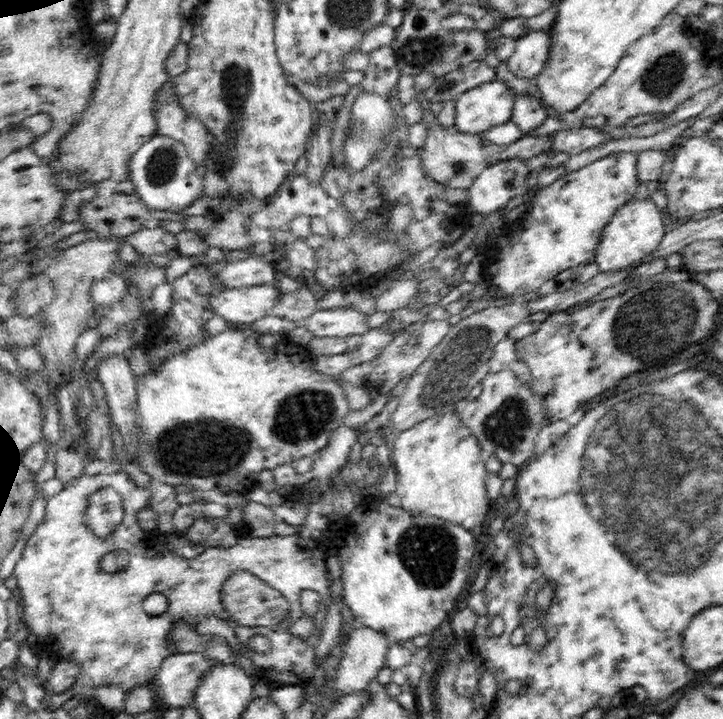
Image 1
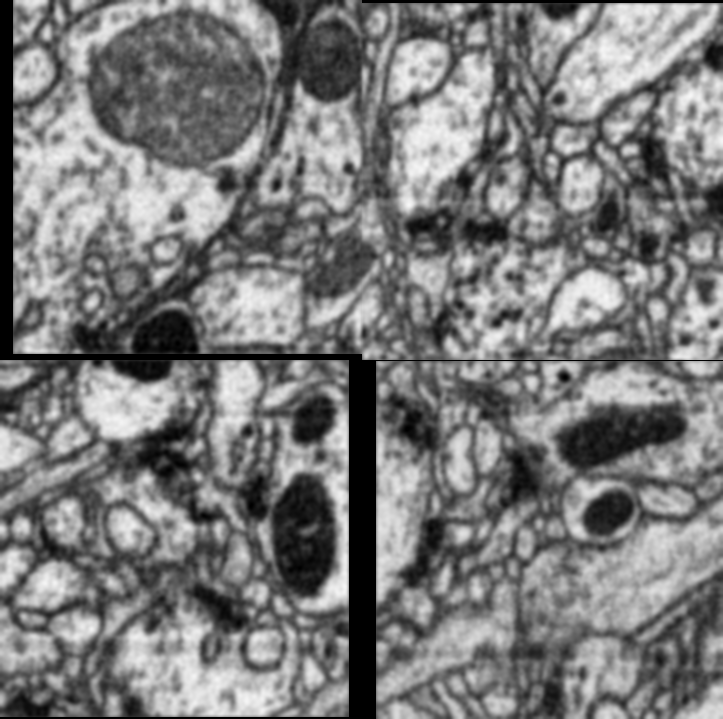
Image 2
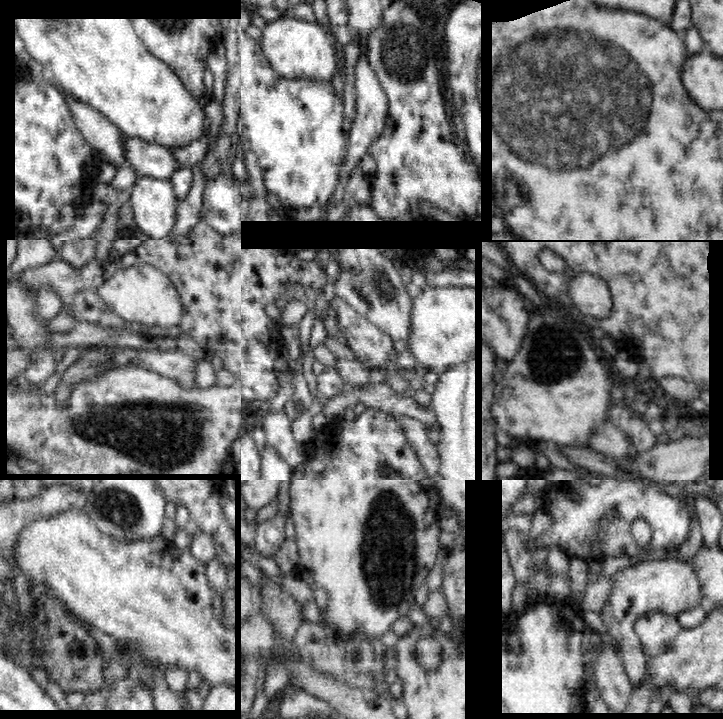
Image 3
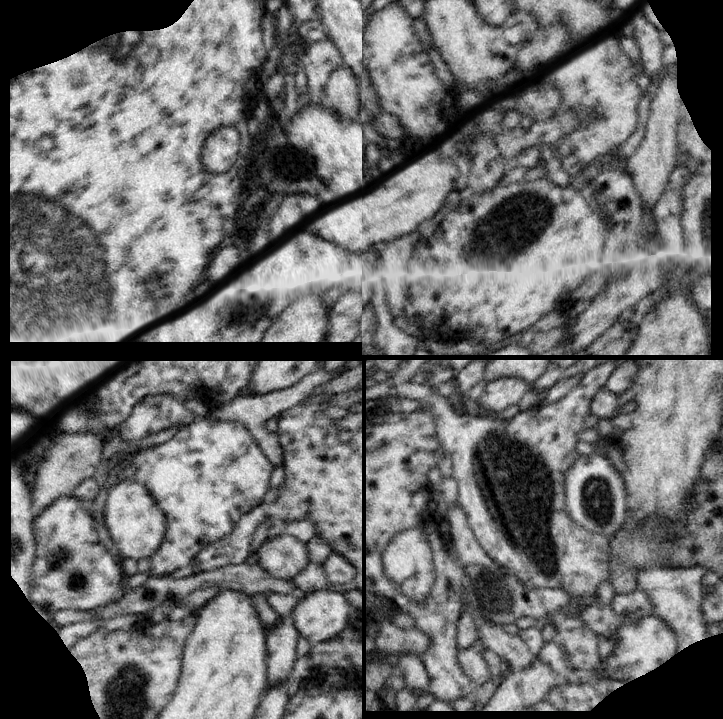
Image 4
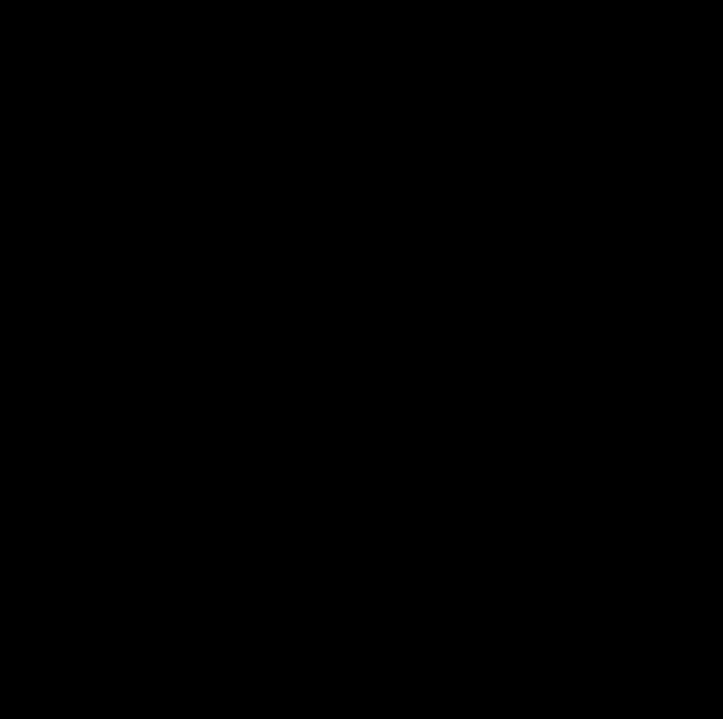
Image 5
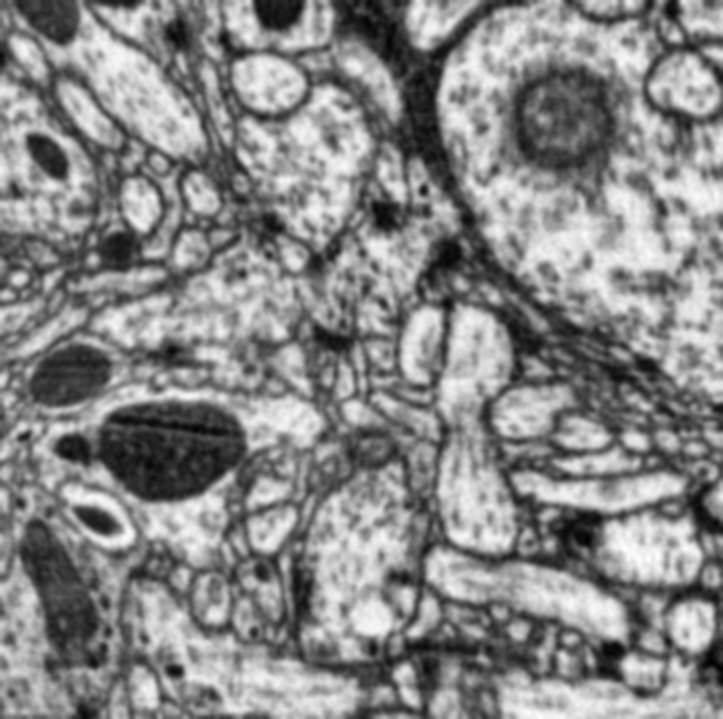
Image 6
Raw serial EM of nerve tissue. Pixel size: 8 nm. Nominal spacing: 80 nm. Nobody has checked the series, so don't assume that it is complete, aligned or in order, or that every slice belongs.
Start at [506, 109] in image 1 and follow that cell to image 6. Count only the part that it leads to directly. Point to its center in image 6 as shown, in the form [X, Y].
[141, 205]

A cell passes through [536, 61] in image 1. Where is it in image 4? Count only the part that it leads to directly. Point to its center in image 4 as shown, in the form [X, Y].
[272, 705]

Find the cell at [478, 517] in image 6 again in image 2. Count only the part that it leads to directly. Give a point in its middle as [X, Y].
[236, 383]

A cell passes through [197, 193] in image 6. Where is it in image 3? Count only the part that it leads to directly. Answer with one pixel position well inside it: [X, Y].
[224, 206]

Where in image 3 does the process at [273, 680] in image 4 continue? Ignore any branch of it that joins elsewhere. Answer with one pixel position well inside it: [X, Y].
[151, 160]

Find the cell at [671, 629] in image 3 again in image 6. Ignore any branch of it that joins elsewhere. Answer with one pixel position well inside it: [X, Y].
[640, 670]

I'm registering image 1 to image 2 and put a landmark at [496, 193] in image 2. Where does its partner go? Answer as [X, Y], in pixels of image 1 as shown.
[493, 191]

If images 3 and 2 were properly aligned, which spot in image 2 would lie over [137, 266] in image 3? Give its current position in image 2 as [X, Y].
[590, 274]

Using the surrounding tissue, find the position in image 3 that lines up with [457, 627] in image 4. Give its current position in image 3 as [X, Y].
[73, 318]

